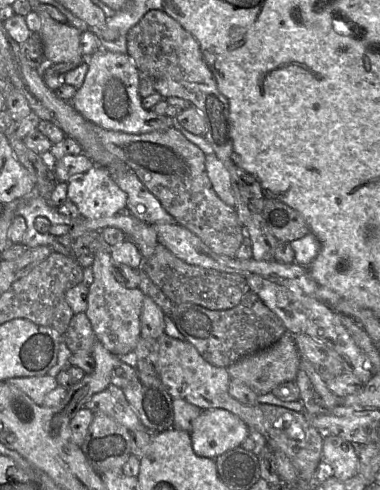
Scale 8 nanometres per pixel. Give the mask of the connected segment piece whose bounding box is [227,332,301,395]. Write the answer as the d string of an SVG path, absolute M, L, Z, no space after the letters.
M286 332L270 347L241 358L230 365L227 370L232 379L241 381L260 395L271 393L275 387L284 382L295 381L300 360L301 354L294 336Z

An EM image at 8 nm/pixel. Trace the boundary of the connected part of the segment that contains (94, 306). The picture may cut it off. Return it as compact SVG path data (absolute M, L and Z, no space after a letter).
M105 248L94 255L94 281L89 288L86 314L97 339L113 354L123 356L135 352L141 337L141 311L145 294L137 288L127 288L114 276L114 262Z

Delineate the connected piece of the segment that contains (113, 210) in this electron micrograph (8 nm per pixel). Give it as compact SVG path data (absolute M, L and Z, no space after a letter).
M94 166L85 173L72 176L68 181L67 195L84 218L95 219L114 216L127 209L126 192L118 186L110 172L101 166Z

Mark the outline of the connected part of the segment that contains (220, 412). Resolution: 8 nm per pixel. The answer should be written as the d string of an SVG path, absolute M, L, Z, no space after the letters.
M222 408L203 410L191 431L195 454L212 459L240 447L249 435L248 425L238 415Z

